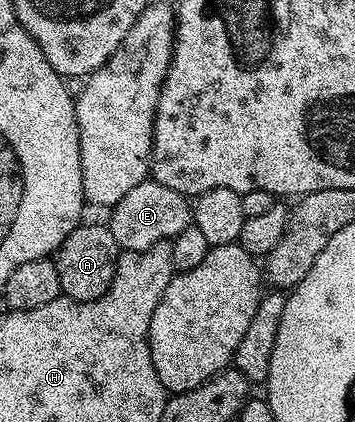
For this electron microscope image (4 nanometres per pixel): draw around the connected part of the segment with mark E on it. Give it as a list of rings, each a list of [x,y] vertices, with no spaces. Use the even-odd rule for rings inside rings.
[[[147,180],[136,184],[136,188],[120,199],[109,214],[108,225],[119,251],[147,250],[161,242],[170,242],[184,232],[184,228],[191,226],[192,202],[187,195],[172,192],[172,188],[164,188],[164,184]]]

